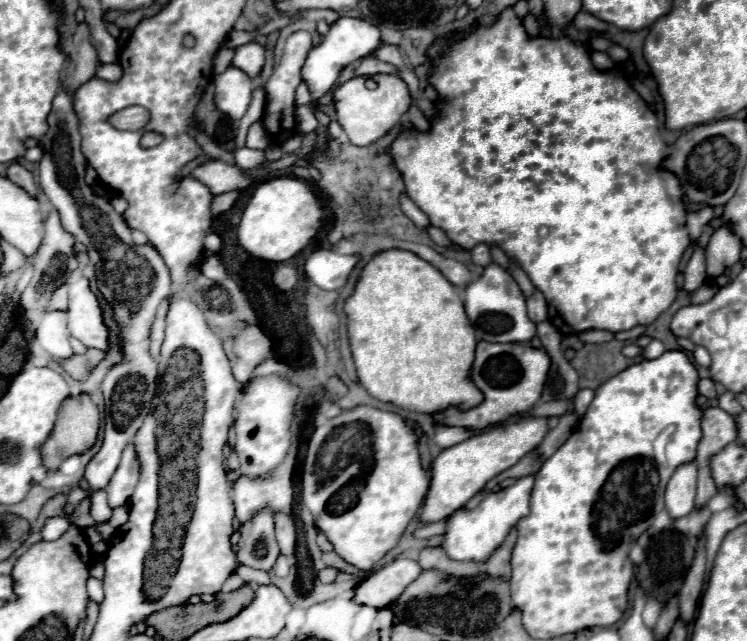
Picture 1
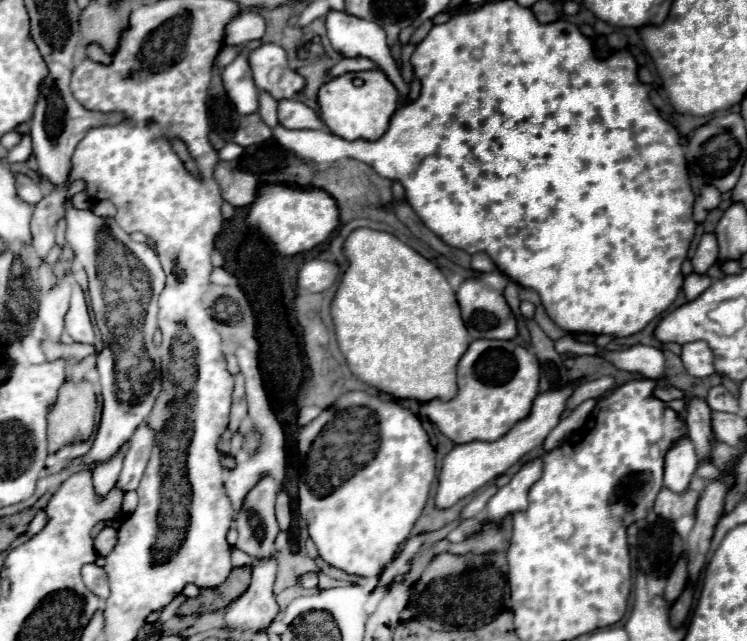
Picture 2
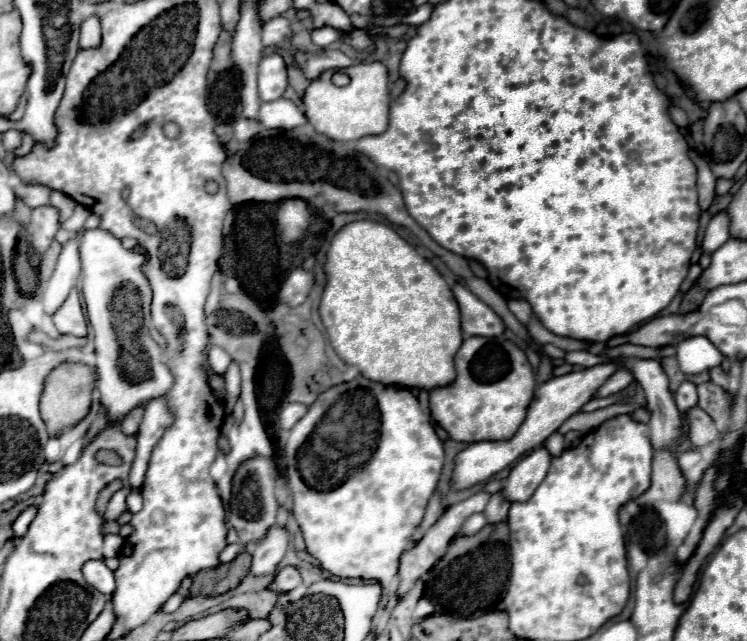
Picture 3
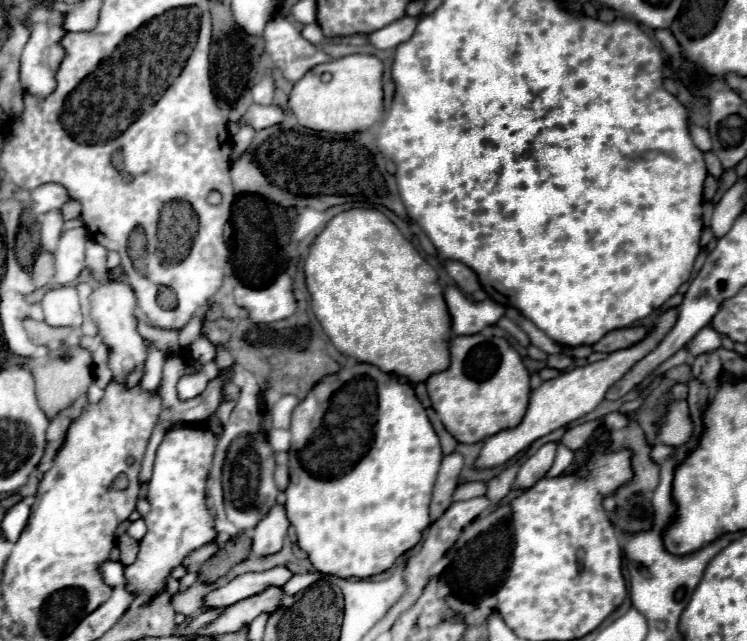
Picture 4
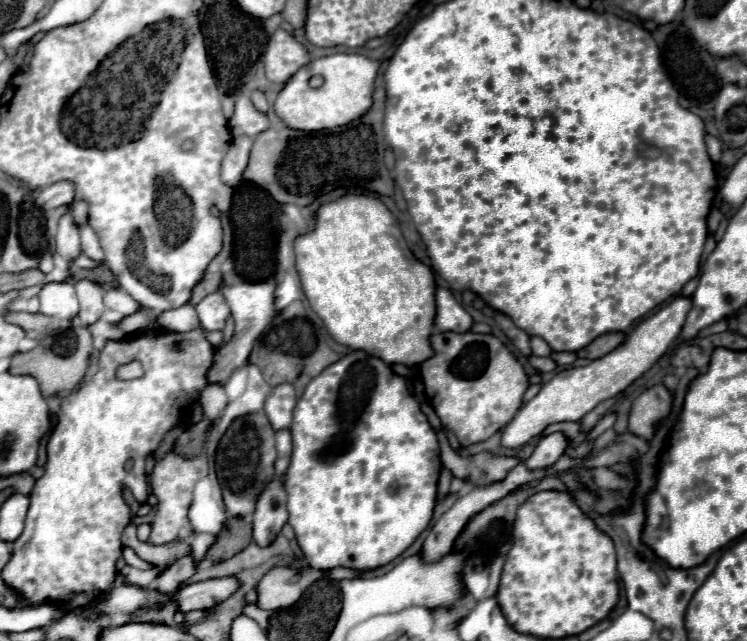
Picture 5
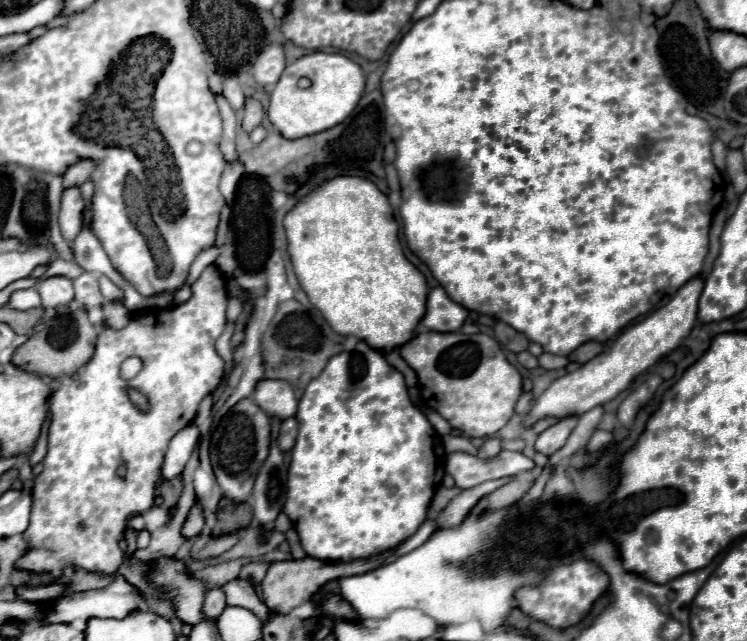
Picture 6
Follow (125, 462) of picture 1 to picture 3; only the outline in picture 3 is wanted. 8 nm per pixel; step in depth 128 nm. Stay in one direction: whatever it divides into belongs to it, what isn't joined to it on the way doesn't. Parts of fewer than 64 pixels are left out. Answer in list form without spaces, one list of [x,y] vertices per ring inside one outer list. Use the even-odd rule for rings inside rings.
[[[156,398],[152,400],[146,408],[144,408],[144,416],[140,420],[140,428],[138,428],[138,436],[136,436],[136,456],[130,468],[130,486],[134,490],[138,490],[144,482],[144,474],[150,462],[150,454],[154,450],[154,446],[158,444],[158,440],[162,438],[164,430],[172,424],[172,414],[168,412],[166,400],[164,398]]]

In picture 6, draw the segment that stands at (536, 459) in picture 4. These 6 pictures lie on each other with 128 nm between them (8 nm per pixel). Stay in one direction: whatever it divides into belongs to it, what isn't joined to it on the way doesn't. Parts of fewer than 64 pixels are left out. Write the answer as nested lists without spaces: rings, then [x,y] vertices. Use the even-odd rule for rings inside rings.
[[[568,416],[564,420],[560,420],[556,426],[544,430],[536,440],[536,452],[544,454],[544,456],[552,456],[556,450],[560,450],[566,444],[570,432],[574,430],[576,420],[578,420],[576,416]]]

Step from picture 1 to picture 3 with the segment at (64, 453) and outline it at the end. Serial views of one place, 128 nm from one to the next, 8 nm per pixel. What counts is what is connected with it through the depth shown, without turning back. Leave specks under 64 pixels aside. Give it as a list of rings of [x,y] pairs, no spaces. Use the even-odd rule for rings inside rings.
[[[60,364],[58,368],[52,370],[52,374],[46,380],[42,400],[40,400],[42,420],[44,420],[50,436],[60,436],[64,428],[78,424],[88,414],[90,404],[92,404],[92,390],[96,386],[94,382],[96,382],[96,372],[88,366]]]

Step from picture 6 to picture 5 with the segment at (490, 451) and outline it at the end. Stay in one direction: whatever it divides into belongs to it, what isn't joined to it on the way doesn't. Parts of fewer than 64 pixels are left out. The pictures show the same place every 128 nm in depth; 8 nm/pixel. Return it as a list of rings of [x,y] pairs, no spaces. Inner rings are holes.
[[[422,404],[422,412],[428,416],[432,428],[436,430],[438,434],[438,442],[440,442],[440,458],[442,458],[442,464],[452,470],[452,474],[456,478],[462,478],[466,482],[470,482],[472,486],[480,486],[484,488],[484,484],[494,484],[494,482],[500,482],[504,480],[504,476],[516,466],[520,464],[522,460],[520,458],[504,458],[504,456],[492,456],[492,454],[476,454],[476,456],[470,456],[470,458],[464,458],[460,454],[456,454],[452,448],[450,448],[450,442],[446,438],[446,434],[438,428],[442,428],[442,422],[440,418],[436,416],[434,408],[430,404]]]

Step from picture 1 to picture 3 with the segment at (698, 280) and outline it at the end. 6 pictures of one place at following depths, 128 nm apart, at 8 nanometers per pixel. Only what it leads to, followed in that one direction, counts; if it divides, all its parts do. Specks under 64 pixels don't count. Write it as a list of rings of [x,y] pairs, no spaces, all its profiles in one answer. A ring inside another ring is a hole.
[[[720,212],[710,220],[710,224],[706,228],[706,234],[704,234],[704,240],[702,240],[704,254],[716,252],[728,238],[730,238],[728,236],[728,214]]]

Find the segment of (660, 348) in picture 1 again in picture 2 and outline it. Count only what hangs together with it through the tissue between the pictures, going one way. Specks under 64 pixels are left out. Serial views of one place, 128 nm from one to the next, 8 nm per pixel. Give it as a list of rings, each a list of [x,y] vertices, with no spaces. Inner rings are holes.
[[[638,344],[620,352],[606,352],[600,356],[610,360],[620,370],[638,372],[646,378],[656,378],[656,380],[664,378],[664,354],[660,348]]]

